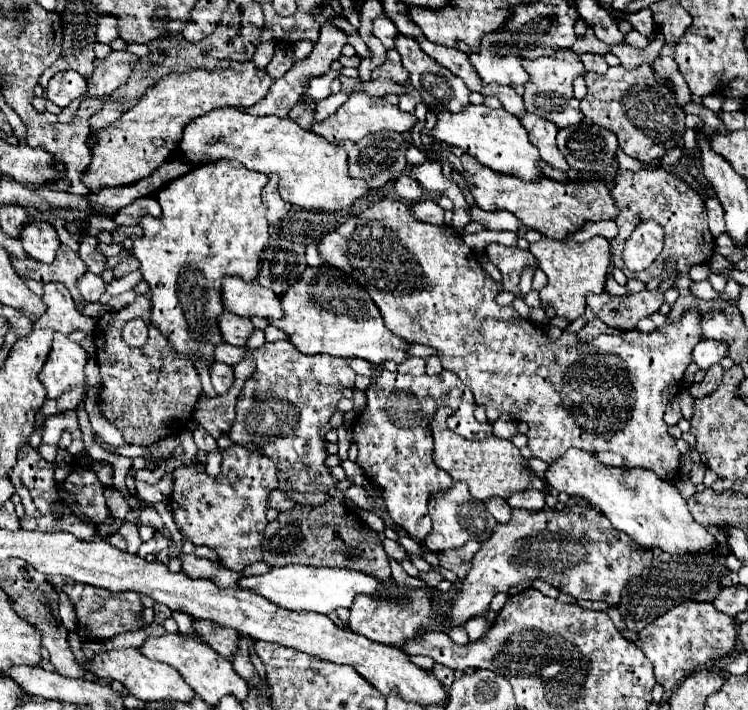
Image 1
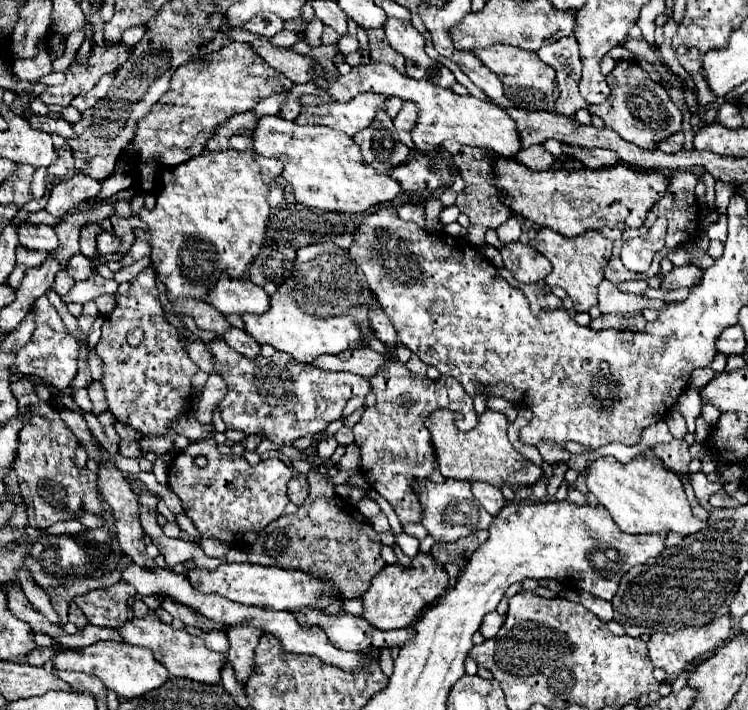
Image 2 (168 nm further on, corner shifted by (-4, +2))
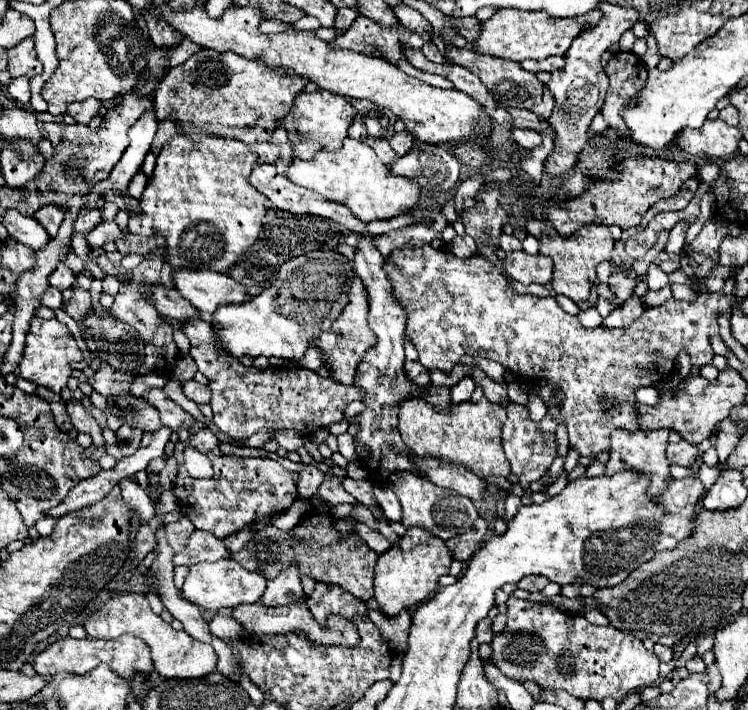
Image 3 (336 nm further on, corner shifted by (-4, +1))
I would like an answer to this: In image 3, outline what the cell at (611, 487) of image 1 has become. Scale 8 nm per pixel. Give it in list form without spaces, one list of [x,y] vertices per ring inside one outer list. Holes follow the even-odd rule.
[[[664,427],[664,429],[656,429],[656,431],[636,431],[636,433],[628,433],[622,430],[612,432],[610,447],[610,461],[608,461],[608,471],[620,471],[620,469],[632,469],[636,473],[644,473],[650,477],[650,487],[648,487],[648,497],[660,497],[662,491],[668,489],[668,485],[672,483],[672,475],[670,475],[670,463],[666,459],[666,445],[668,445],[668,435],[672,429]]]

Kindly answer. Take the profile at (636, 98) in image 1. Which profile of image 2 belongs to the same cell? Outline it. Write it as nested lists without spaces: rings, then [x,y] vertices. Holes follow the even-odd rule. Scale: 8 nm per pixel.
[[[634,60],[616,62],[616,68],[606,76],[606,82],[612,90],[612,98],[608,98],[604,104],[594,106],[592,114],[600,116],[606,128],[618,132],[626,142],[652,150],[654,140],[668,138],[682,130],[682,112],[670,100],[666,88],[652,82],[648,72],[644,72]]]

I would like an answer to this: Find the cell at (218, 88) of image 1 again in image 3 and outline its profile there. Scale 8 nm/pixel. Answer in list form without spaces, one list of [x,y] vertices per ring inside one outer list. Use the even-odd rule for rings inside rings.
[[[200,49],[186,63],[172,67],[154,93],[156,119],[174,117],[178,133],[200,143],[206,137],[238,139],[246,145],[268,141],[270,131],[286,117],[306,81],[268,69],[262,61],[248,61],[236,53]]]

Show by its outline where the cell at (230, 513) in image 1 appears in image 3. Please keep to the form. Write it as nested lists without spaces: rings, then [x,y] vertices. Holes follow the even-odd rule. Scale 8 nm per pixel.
[[[200,429],[190,435],[188,441],[178,441],[174,457],[178,459],[178,477],[174,483],[174,495],[178,499],[178,505],[182,513],[192,521],[196,529],[208,531],[220,539],[226,539],[232,533],[238,533],[240,529],[260,521],[270,519],[282,511],[286,511],[296,499],[296,483],[292,479],[292,473],[284,469],[276,459],[262,457],[262,459],[240,459],[224,455],[218,449],[218,439],[210,429]],[[186,447],[194,447],[208,455],[214,467],[212,479],[192,479],[182,463],[182,451]]]

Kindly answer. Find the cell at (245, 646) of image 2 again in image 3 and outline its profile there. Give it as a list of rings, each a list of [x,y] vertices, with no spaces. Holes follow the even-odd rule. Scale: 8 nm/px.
[[[286,569],[284,575],[272,579],[268,583],[266,593],[262,595],[260,603],[264,607],[280,607],[280,605],[290,605],[290,603],[298,603],[298,599],[302,599],[302,585],[300,585],[300,575],[296,573],[296,569]]]

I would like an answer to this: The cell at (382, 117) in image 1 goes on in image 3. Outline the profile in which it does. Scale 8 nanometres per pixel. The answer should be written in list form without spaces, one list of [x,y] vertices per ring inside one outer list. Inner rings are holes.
[[[314,91],[314,93],[300,93],[294,101],[294,107],[284,117],[282,125],[288,133],[296,131],[296,155],[298,157],[312,157],[316,149],[340,149],[342,141],[348,137],[348,127],[356,117],[356,109],[350,105],[346,97],[336,97],[328,91]]]

